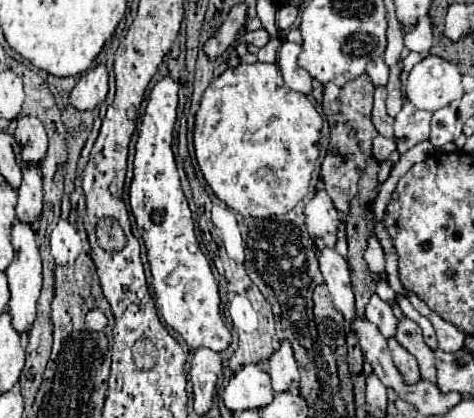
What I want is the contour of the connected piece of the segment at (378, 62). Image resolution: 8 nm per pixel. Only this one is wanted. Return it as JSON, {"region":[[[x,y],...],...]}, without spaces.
{"region":[[[376,58],[376,60],[368,62],[368,66],[366,66],[366,74],[370,76],[370,80],[372,80],[376,86],[386,86],[390,68],[386,66],[384,58]]]}

